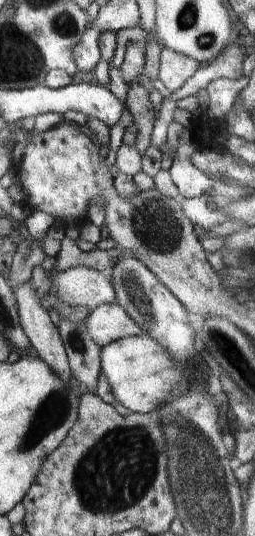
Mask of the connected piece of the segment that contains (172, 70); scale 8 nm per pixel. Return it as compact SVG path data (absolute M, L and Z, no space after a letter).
M163 48L160 55L159 80L171 93L176 93L199 67L200 63L194 59Z

